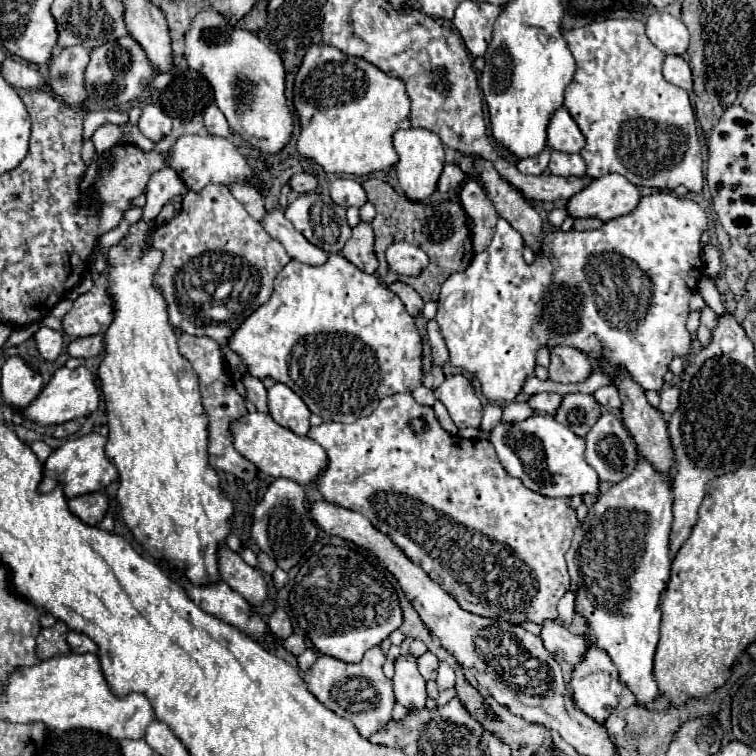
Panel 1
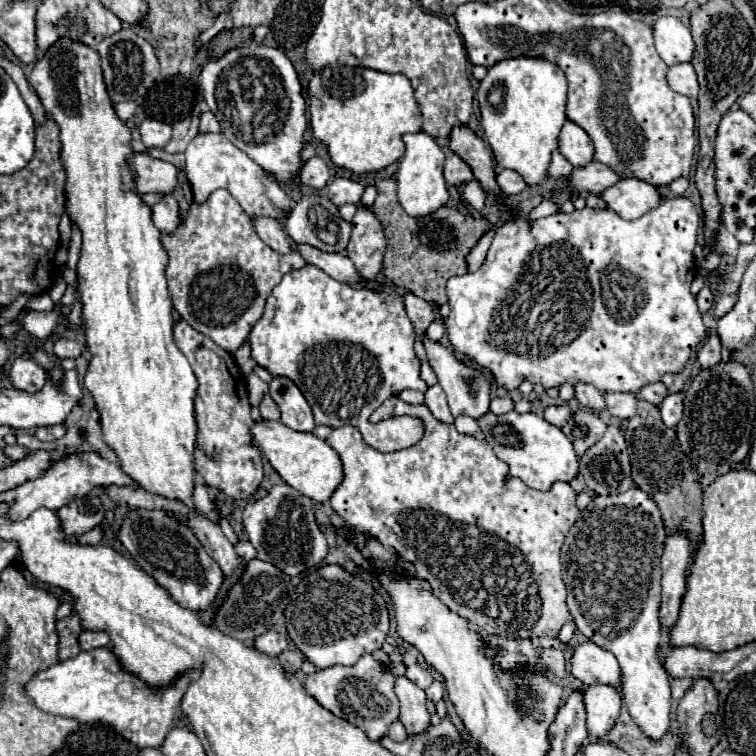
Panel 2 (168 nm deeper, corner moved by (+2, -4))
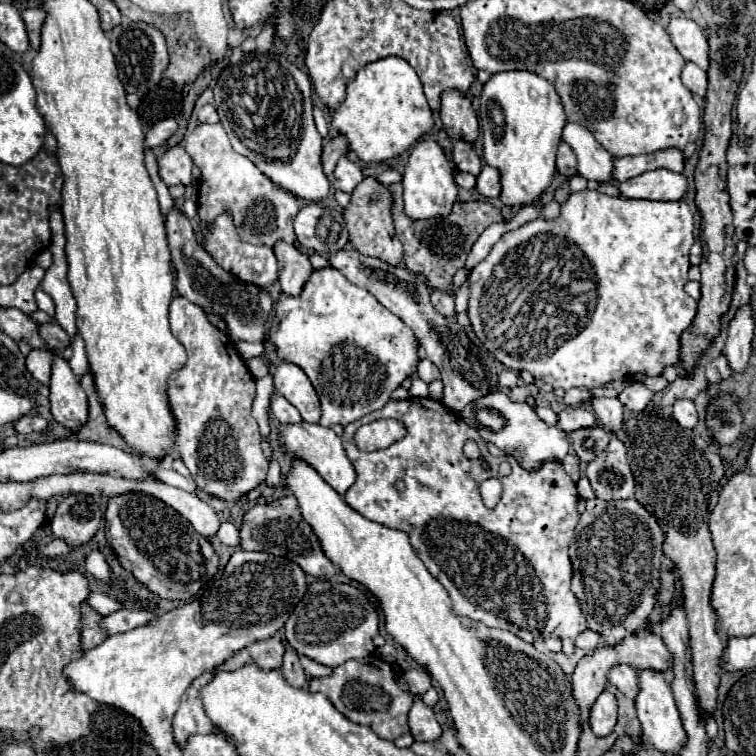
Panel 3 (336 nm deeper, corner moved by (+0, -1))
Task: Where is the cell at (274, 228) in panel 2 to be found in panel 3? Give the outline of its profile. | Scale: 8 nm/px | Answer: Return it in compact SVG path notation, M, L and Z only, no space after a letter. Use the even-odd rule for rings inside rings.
M277 241L273 245L273 251L279 263L281 291L287 295L299 295L303 289L303 283L309 279L313 271L307 255L295 245L289 245L287 241Z

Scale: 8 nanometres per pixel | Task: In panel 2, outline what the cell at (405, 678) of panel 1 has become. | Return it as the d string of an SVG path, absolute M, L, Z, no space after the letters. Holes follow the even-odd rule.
M399 676L395 680L395 692L401 702L401 716L399 720L403 722L407 734L421 734L431 726L431 716L425 708L425 692L417 688L411 680L405 676Z

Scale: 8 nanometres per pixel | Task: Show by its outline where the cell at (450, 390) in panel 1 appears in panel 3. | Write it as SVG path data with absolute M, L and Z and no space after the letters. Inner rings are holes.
M341 249L335 255L329 257L329 265L343 273L353 285L359 285L367 289L383 307L387 307L391 313L395 313L407 327L413 329L419 345L427 351L427 359L437 365L441 371L441 381L445 387L443 405L447 405L451 411L459 413L465 405L471 401L485 397L487 393L493 393L499 389L497 385L497 369L495 369L495 357L483 347L469 341L469 337L463 333L461 325L457 321L445 319L439 315L431 301L429 301L429 287L423 275L411 273L403 265L387 265L379 259L365 257L355 249Z

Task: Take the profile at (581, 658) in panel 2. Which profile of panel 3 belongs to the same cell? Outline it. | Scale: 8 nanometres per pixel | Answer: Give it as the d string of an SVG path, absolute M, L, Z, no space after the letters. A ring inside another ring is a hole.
M613 665L607 673L607 685L617 687L623 695L629 699L635 699L637 695L637 671L629 665Z

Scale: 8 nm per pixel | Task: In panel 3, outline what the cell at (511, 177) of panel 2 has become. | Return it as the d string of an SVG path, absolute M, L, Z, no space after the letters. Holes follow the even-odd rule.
M485 165L477 177L477 191L485 197L499 197L499 171L491 165Z

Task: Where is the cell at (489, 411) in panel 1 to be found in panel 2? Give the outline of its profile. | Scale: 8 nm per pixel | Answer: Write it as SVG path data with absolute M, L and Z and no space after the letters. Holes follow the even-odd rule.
M497 396L491 400L491 412L493 414L505 414L505 412L511 412L515 408L515 402L511 396Z

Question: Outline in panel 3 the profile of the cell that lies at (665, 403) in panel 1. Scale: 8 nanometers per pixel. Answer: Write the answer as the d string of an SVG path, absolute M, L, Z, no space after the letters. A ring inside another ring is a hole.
M689 399L675 401L673 419L685 429L693 429L697 425L697 421L699 421L699 415L697 415L697 409L695 409L693 401L689 401Z

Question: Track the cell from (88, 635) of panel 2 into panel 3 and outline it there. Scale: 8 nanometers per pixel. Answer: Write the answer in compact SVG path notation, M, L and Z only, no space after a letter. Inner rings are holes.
M119 609L107 617L101 619L99 627L107 633L107 635L117 635L117 633L125 633L125 631L131 631L135 627L143 627L147 625L149 621L155 619L155 613L153 611L147 611L147 609Z

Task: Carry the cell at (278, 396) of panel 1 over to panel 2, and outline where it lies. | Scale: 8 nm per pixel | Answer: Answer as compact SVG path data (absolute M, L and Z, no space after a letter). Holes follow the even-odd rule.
M275 376L269 384L269 394L281 410L281 422L299 432L311 432L315 428L311 406L297 384L285 376Z

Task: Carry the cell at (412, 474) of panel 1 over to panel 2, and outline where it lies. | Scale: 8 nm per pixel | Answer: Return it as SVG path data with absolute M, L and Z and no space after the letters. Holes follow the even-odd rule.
M387 398L369 420L379 422L403 414L419 418L425 428L423 438L403 452L383 454L367 446L355 426L333 430L327 442L341 456L345 474L329 500L331 508L349 528L375 538L411 564L423 564L423 580L429 582L433 594L475 628L501 638L555 638L563 624L573 622L565 602L567 588L559 562L563 540L579 516L573 488L567 482L555 482L549 490L541 492L529 488L519 478L507 480L509 466L495 456L489 444L475 436L459 434L453 424L439 422L425 404L413 406L401 398Z

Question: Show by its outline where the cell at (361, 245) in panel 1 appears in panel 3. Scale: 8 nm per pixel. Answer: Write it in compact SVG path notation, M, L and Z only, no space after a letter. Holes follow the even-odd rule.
M367 177L363 179L355 191L351 193L351 203L345 209L345 219L347 219L347 229L349 229L349 241L351 245L367 255L367 257L375 257L381 259L389 265L399 265L401 263L401 255L403 255L403 247L401 241L395 235L393 229L393 219L391 219L391 193L389 187L381 185L377 179Z

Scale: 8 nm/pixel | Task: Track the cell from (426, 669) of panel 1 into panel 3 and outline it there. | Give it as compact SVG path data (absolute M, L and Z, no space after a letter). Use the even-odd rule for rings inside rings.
M409 669L405 671L405 681L409 683L411 693L423 695L431 687L431 677L425 669Z

